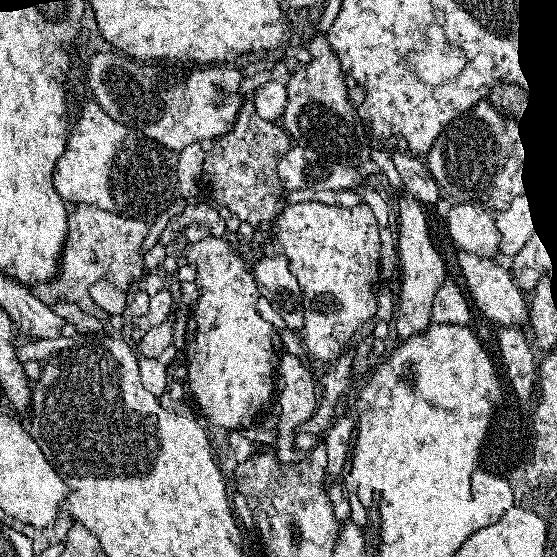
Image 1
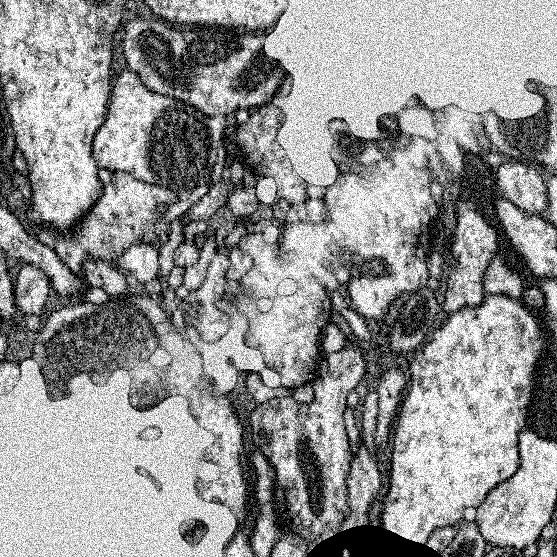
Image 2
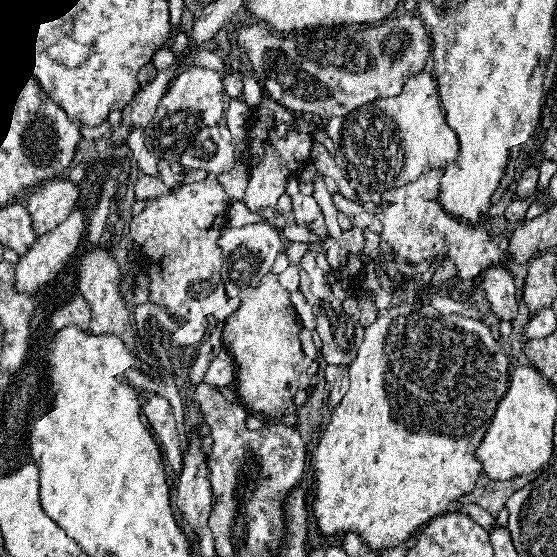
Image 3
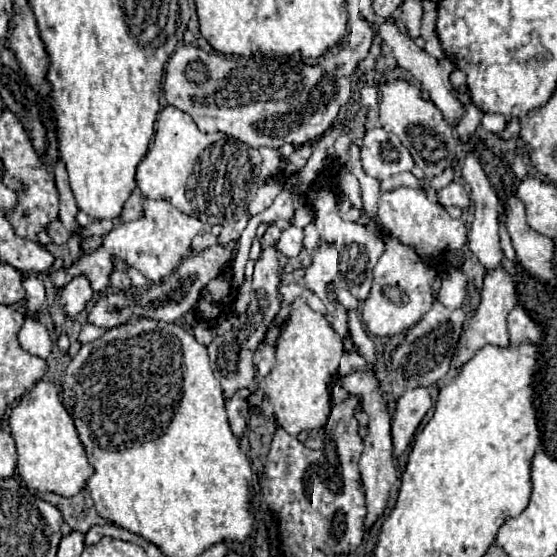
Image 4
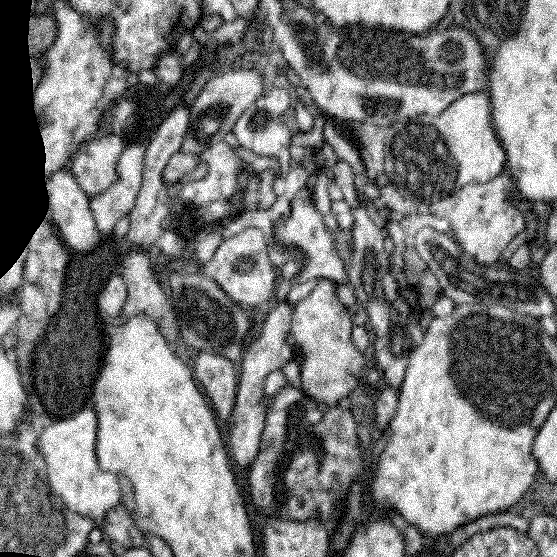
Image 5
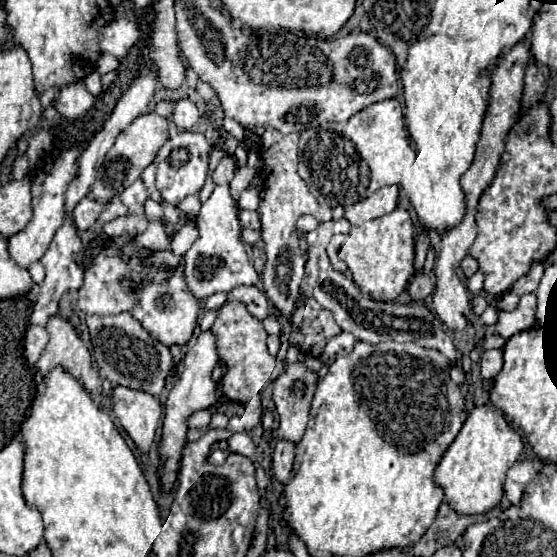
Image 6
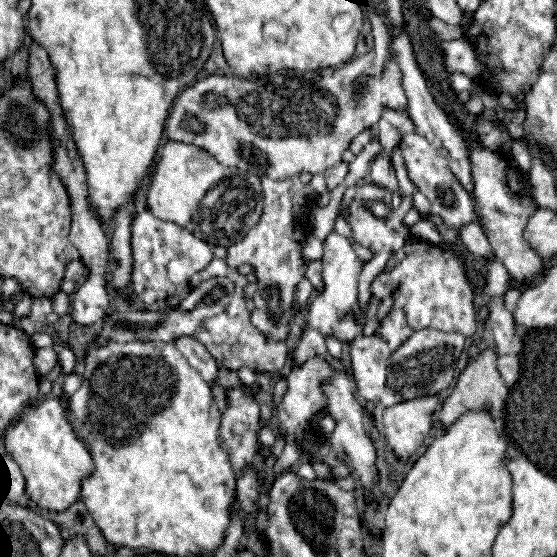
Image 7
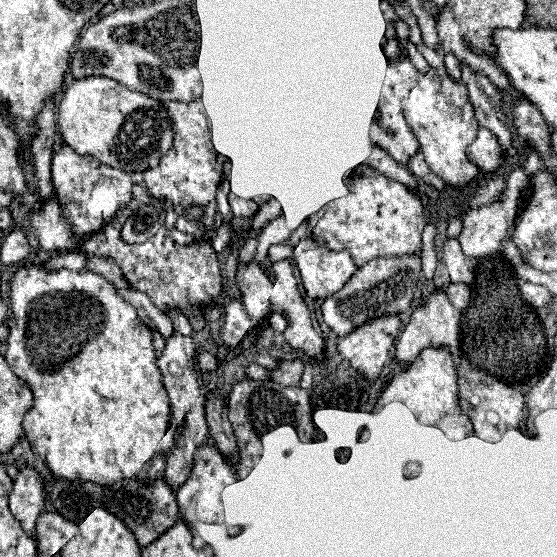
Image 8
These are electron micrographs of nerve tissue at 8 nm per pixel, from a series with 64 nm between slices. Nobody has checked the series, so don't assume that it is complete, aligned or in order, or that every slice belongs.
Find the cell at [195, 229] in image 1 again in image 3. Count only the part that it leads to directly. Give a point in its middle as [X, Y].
[305, 209]

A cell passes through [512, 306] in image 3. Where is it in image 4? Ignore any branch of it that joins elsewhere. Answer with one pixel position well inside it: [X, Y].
[75, 297]

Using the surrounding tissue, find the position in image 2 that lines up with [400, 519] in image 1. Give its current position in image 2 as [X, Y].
[417, 468]

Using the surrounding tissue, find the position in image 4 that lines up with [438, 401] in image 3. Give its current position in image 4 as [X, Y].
[131, 420]

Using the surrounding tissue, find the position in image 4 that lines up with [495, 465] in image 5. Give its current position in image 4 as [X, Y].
[126, 480]

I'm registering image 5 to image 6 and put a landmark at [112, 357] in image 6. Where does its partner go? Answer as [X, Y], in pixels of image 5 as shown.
[193, 318]

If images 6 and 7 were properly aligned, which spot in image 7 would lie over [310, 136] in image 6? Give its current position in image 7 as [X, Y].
[254, 181]

